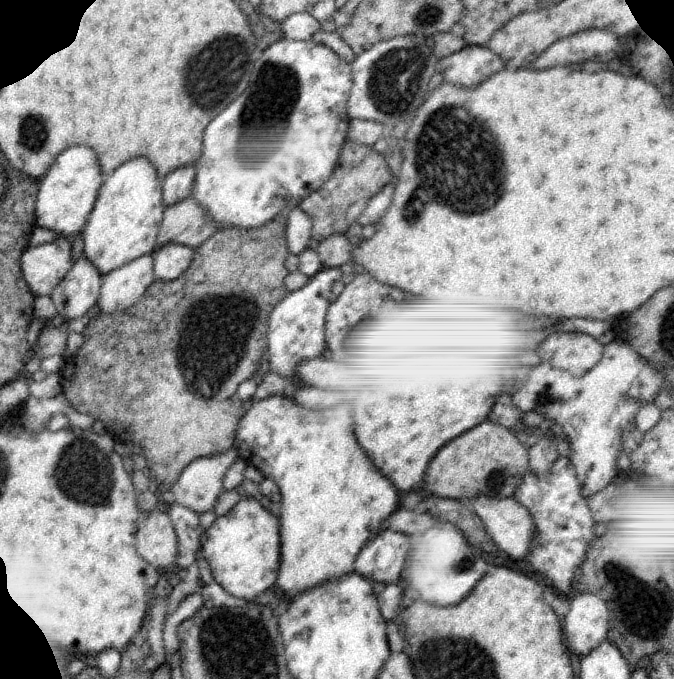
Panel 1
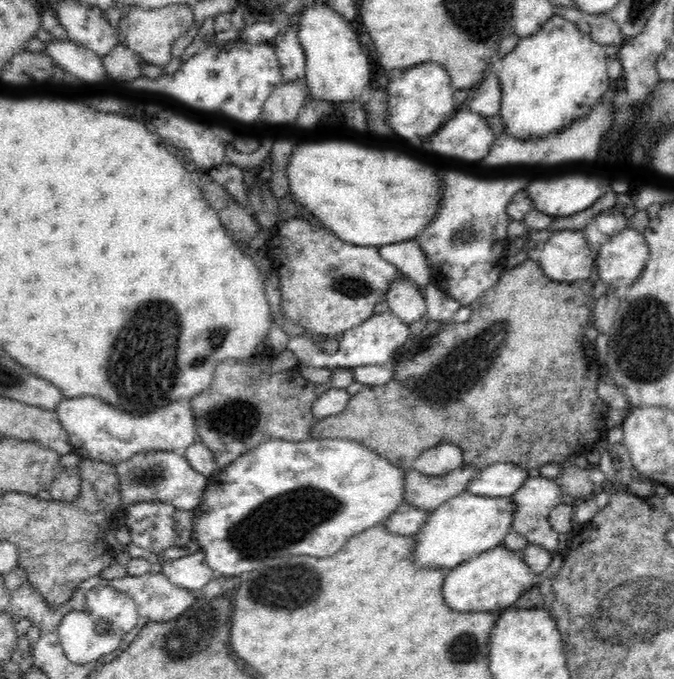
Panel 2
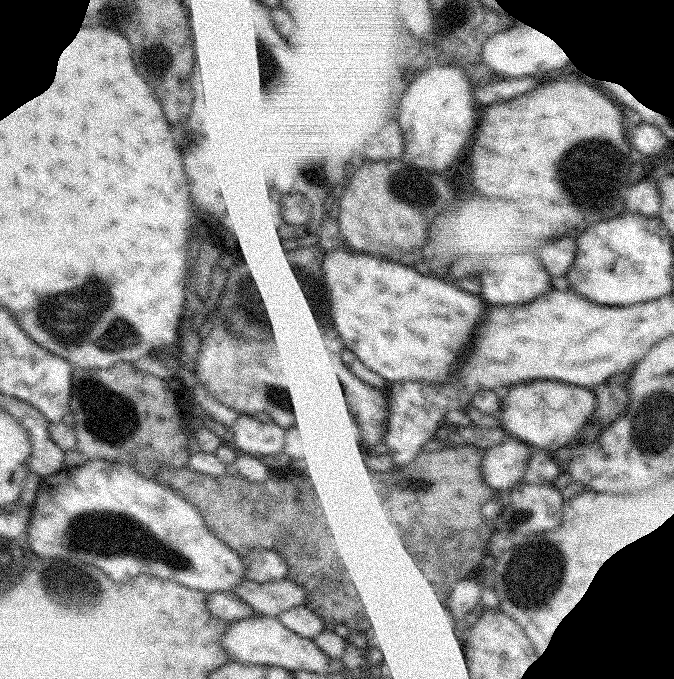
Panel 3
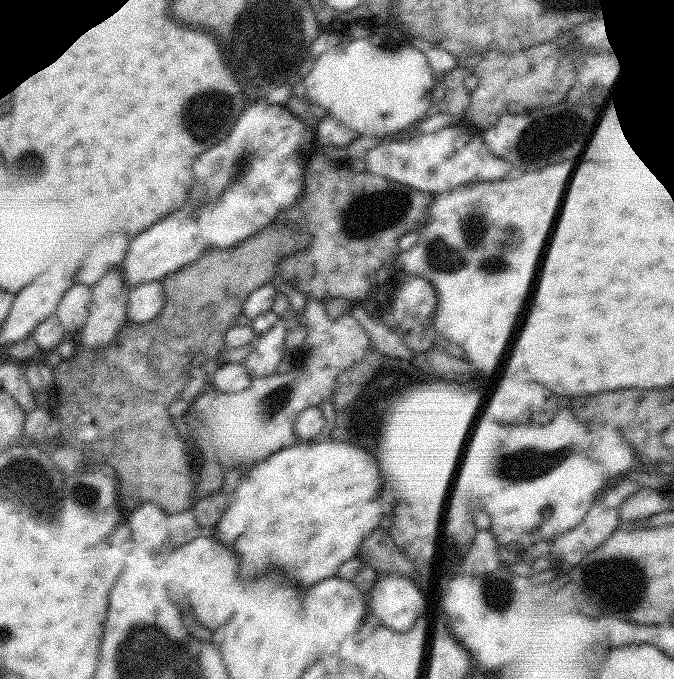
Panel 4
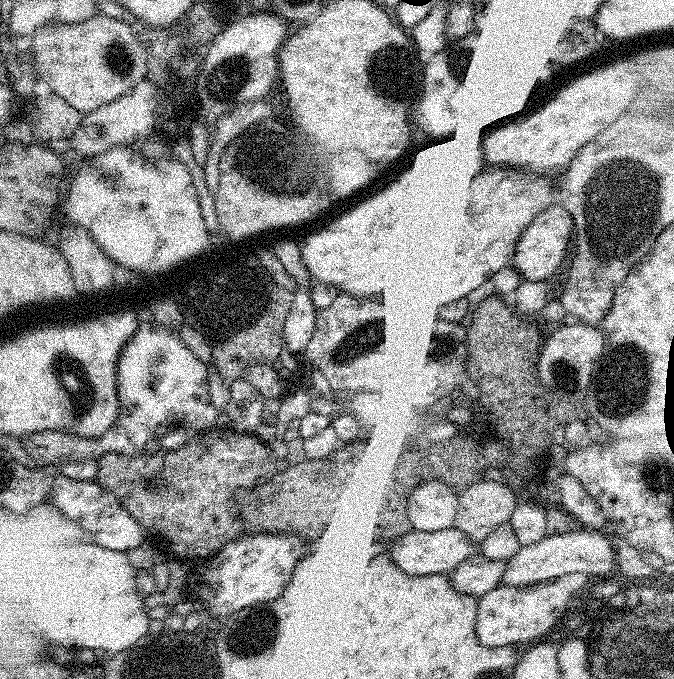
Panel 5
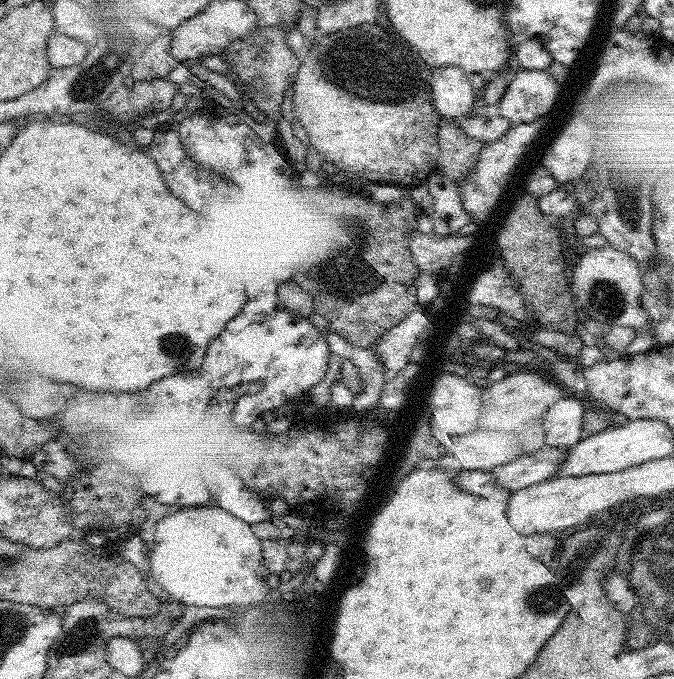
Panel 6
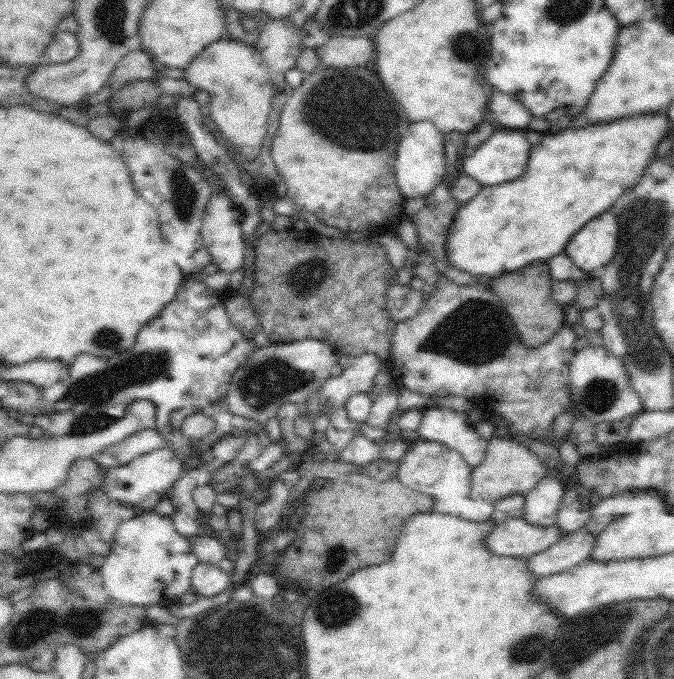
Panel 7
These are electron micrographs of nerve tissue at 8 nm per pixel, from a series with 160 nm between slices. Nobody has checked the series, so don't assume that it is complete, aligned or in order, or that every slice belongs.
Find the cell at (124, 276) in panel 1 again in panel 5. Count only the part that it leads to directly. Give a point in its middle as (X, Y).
(503, 543)

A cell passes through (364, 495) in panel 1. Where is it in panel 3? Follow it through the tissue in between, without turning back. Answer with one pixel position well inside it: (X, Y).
(561, 335)

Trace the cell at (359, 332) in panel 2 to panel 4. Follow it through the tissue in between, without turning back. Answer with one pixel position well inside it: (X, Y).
(263, 360)

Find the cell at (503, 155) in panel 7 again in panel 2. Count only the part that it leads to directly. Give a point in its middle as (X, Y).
(467, 139)

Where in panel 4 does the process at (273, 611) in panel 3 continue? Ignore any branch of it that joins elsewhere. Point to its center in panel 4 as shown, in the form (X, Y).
(107, 311)

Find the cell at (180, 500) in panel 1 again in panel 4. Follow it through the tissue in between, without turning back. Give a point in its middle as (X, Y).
(148, 527)

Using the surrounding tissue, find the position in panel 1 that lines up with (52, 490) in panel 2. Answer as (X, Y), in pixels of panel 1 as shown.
(456, 5)

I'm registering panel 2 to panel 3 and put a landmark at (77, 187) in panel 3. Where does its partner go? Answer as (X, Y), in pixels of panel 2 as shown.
(79, 230)

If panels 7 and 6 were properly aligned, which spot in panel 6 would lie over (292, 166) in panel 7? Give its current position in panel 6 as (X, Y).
(314, 122)

